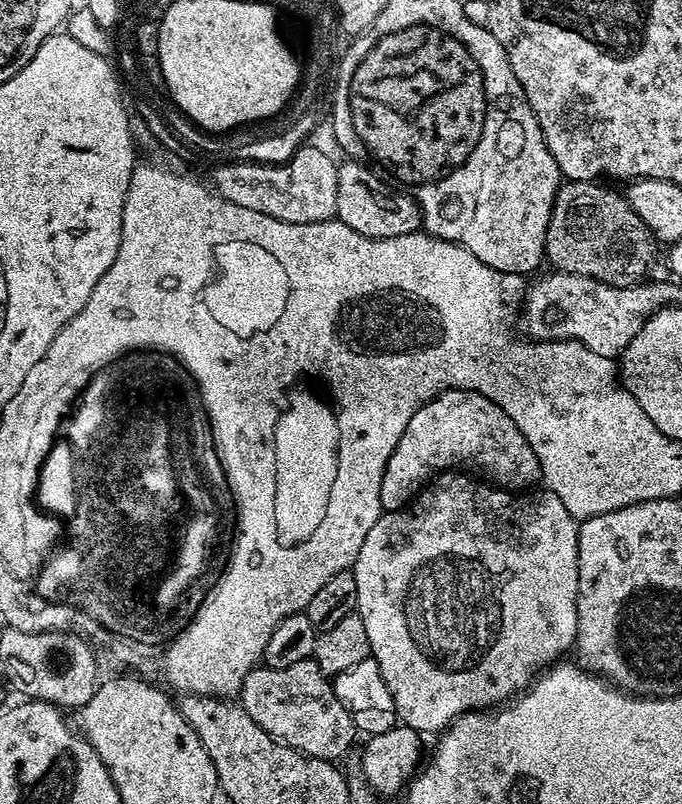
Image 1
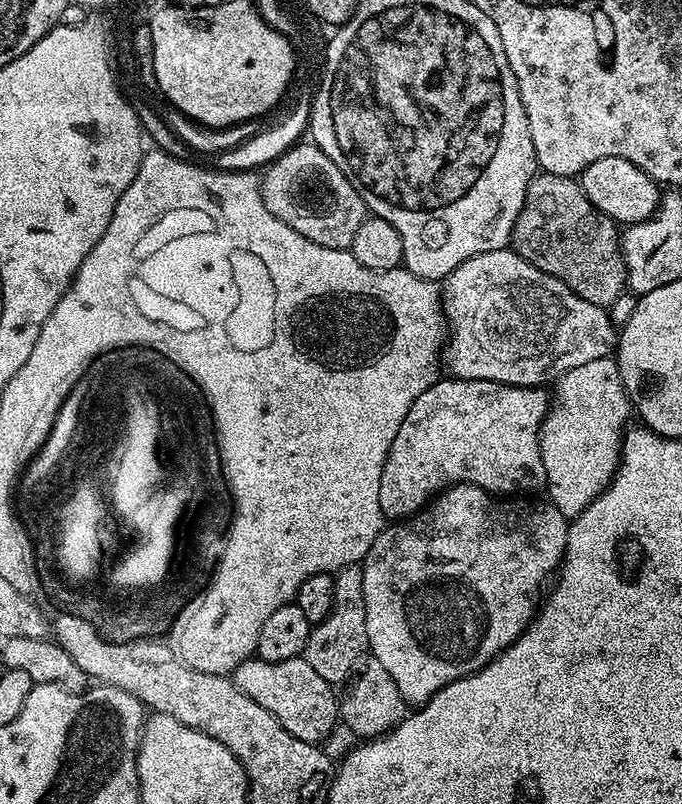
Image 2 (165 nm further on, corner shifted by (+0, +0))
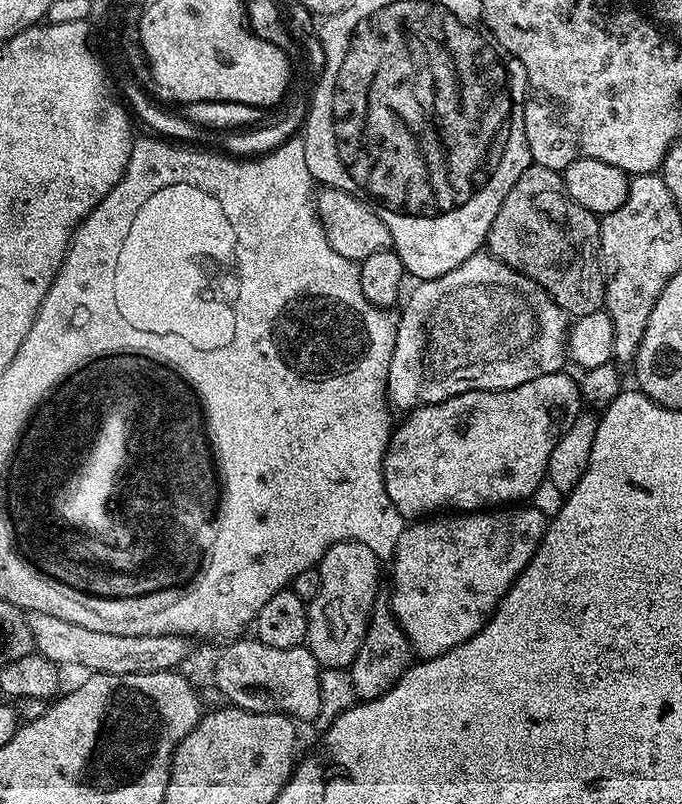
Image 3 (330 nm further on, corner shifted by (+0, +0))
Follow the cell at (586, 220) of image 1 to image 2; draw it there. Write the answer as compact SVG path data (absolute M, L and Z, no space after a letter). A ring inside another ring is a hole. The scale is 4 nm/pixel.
M545 171L533 176L526 190L526 202L512 231L510 248L526 262L538 266L538 270L557 276L566 286L570 286L570 290L574 290L574 294L578 294L578 298L586 298L586 302L594 302L594 306L599 308L608 308L626 291L628 271L624 265L621 229L616 221L602 214L602 210L586 198L579 179L571 176Z

